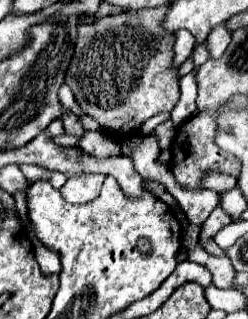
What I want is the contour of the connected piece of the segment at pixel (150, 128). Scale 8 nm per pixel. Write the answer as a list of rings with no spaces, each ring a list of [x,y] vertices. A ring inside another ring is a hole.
[[[160,113],[150,119],[148,119],[142,125],[141,133],[143,135],[149,135],[149,134],[153,133],[155,128],[167,119],[170,119],[170,113]]]

